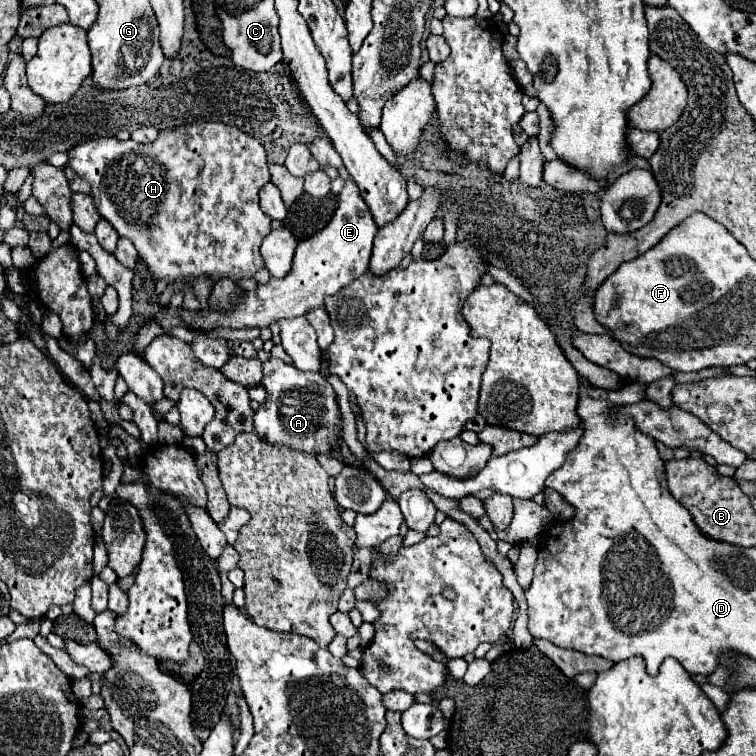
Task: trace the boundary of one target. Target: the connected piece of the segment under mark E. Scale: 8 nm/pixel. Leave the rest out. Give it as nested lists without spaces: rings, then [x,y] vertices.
[[[347,181],[339,195],[339,205],[329,225],[323,231],[315,233],[313,237],[299,241],[295,259],[293,259],[293,269],[285,279],[271,277],[271,281],[265,285],[259,285],[255,293],[247,293],[243,299],[237,301],[229,317],[215,313],[211,309],[205,319],[197,319],[197,321],[195,321],[197,313],[181,311],[179,315],[183,323],[189,323],[189,325],[193,323],[197,325],[197,329],[203,329],[203,331],[215,329],[215,327],[231,327],[231,329],[261,327],[263,329],[283,317],[307,315],[307,311],[315,307],[323,307],[323,301],[327,295],[335,295],[341,287],[359,279],[367,271],[375,233],[377,233],[377,225],[369,213],[367,203],[359,197],[355,181]]]

